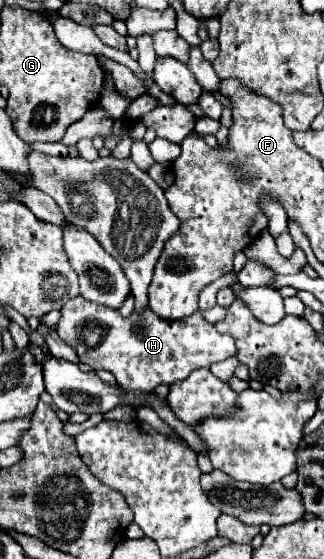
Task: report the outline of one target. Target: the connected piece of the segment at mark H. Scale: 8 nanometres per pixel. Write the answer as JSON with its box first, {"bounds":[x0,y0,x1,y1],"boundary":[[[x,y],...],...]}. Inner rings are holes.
{"bounds":[58,295,236,391],"boundary":[[[80,295],[62,307],[58,335],[78,353],[80,363],[90,365],[94,371],[110,371],[122,387],[144,391],[156,389],[160,383],[172,385],[186,379],[194,369],[210,367],[236,355],[234,339],[218,333],[200,313],[190,319],[166,323],[146,309],[146,315],[134,311],[124,319],[118,311],[106,311],[106,307],[98,307]]]}

